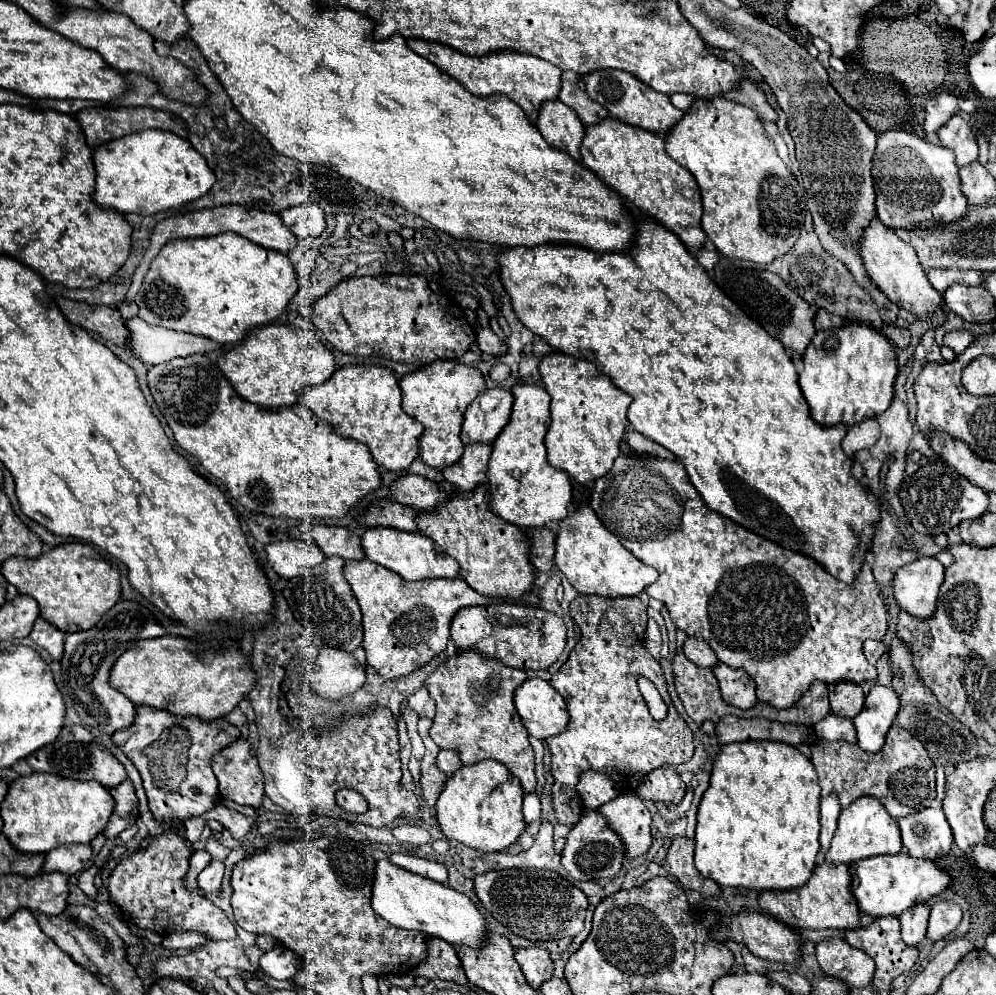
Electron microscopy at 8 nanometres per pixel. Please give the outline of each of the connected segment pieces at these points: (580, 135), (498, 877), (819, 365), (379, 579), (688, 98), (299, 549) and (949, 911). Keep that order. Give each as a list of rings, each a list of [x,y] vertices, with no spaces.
[[[559,100],[545,102],[539,112],[537,128],[553,148],[567,152],[569,156],[573,156],[573,160],[581,162],[581,142],[585,138],[585,126],[569,106]]]
[[[499,870],[475,878],[475,894],[485,910],[513,934],[531,942],[573,938],[583,930],[587,896],[551,870]]]
[[[847,324],[843,328],[831,328],[831,330],[817,332],[805,350],[803,364],[805,364],[805,368],[799,374],[799,386],[801,386],[801,392],[807,400],[807,404],[809,404],[811,418],[817,424],[855,426],[863,420],[877,418],[893,402],[893,382],[897,376],[895,348],[883,334],[879,334],[873,328],[867,328],[861,324]]]
[[[369,560],[347,562],[345,580],[351,584],[363,612],[363,648],[367,666],[375,668],[385,680],[409,676],[437,658],[449,642],[449,624],[457,610],[501,602],[499,598],[481,596],[461,578],[407,582],[395,572]]]
[[[673,94],[673,96],[671,96],[671,102],[673,102],[679,110],[689,112],[689,108],[691,108],[693,102],[695,102],[695,96],[691,96],[691,94]]]
[[[281,540],[265,546],[269,566],[281,578],[295,578],[309,574],[313,566],[319,566],[325,560],[321,550],[311,540]]]
[[[941,900],[931,908],[927,938],[933,942],[949,936],[961,922],[961,908],[951,900]]]

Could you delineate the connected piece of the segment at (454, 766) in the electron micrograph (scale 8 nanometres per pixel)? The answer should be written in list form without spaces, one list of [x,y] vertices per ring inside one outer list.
[[[441,750],[441,752],[437,754],[435,766],[437,766],[441,772],[445,772],[447,776],[451,776],[451,774],[457,772],[463,764],[461,764],[461,760],[459,760],[459,756],[457,756],[455,752],[451,752],[451,750]]]

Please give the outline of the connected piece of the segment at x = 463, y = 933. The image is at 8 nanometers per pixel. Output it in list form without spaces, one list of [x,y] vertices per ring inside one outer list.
[[[387,860],[377,862],[371,906],[381,918],[385,918],[389,924],[397,928],[417,930],[427,936],[441,938],[453,946],[469,946],[477,950],[487,946],[489,924],[469,896],[451,890],[439,882],[433,882],[429,878],[405,872],[389,864]]]

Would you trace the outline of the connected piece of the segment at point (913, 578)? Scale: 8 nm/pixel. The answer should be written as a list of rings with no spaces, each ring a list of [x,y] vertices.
[[[919,558],[901,566],[893,578],[893,596],[899,610],[917,620],[929,620],[935,614],[943,572],[945,568],[937,558]]]

